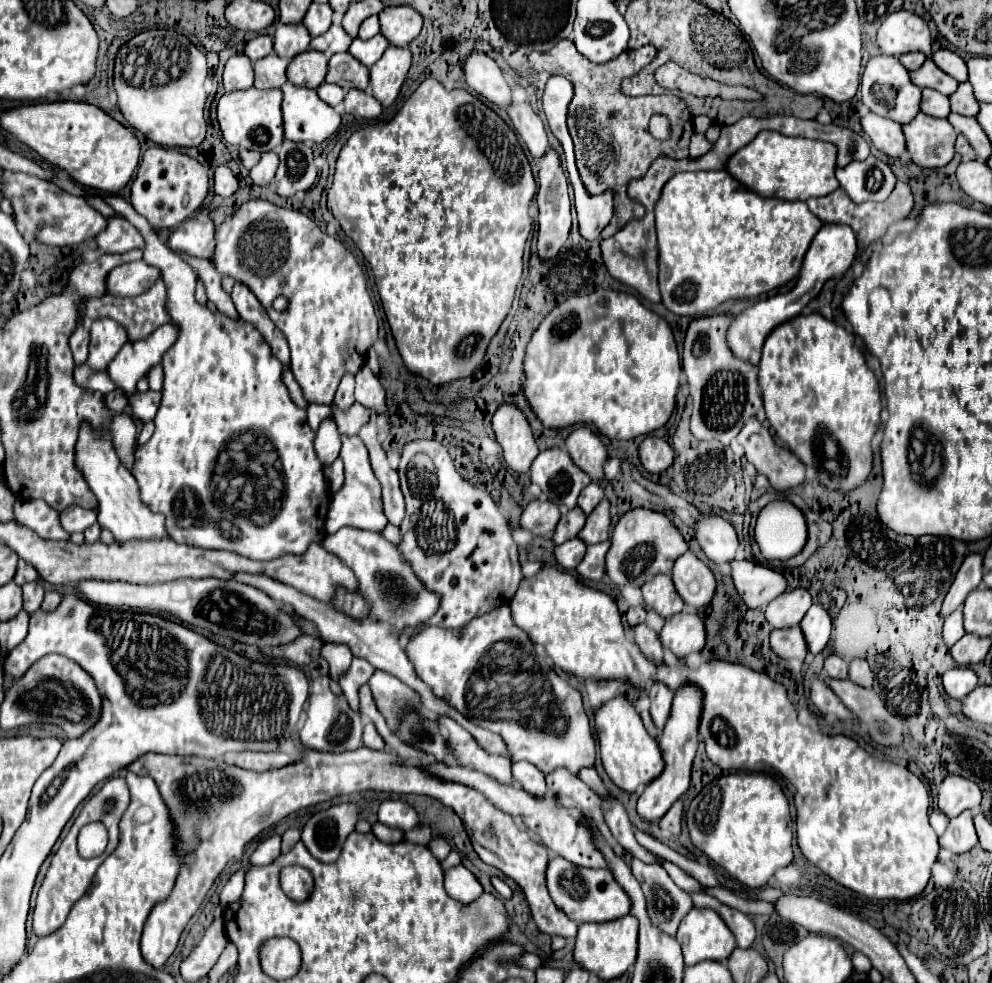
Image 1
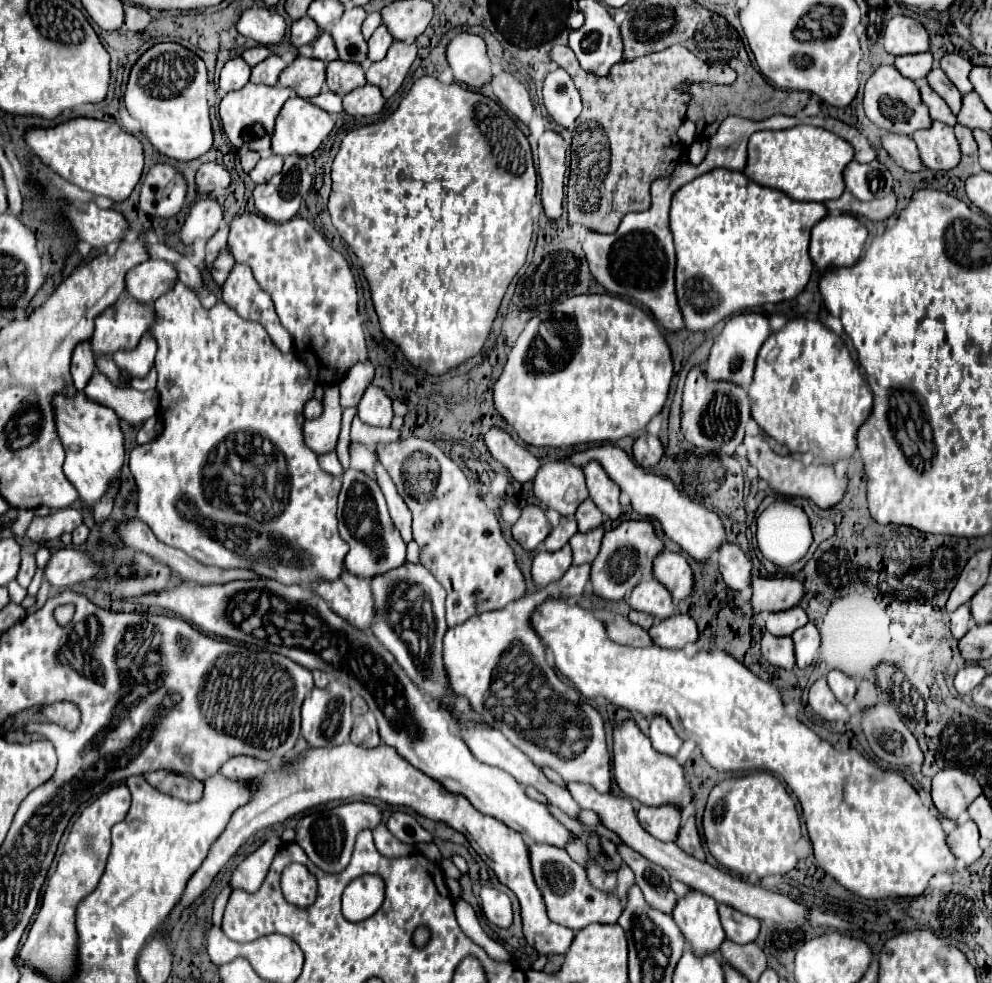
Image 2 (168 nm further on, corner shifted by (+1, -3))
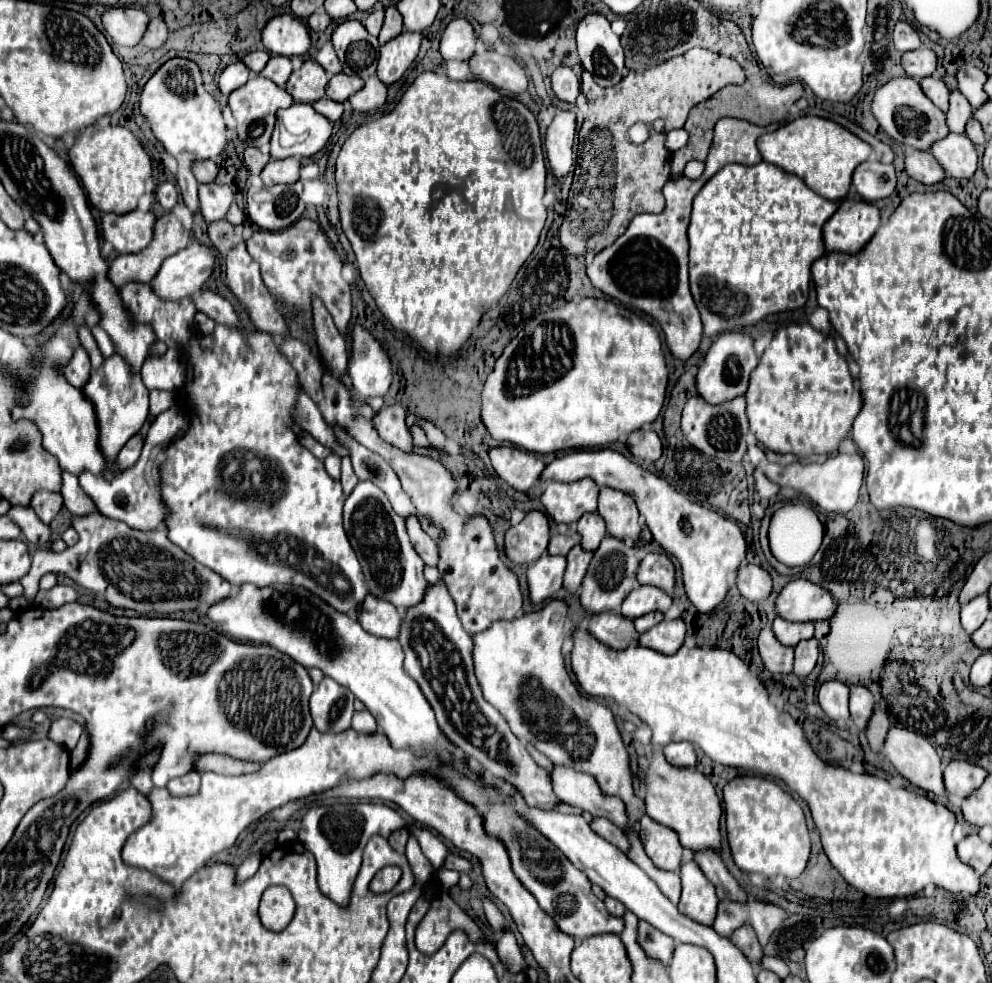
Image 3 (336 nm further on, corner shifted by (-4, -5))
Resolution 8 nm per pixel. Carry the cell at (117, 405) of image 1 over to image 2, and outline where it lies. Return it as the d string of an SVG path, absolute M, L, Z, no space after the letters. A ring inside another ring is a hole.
M79 391L73 399L65 399L65 395L59 395L53 399L53 405L57 405L57 427L61 431L61 443L65 447L65 477L73 483L77 489L81 501L87 507L95 507L113 483L121 481L121 469L125 463L125 439L123 431L119 427L119 417L111 407L105 407L101 403L95 403Z

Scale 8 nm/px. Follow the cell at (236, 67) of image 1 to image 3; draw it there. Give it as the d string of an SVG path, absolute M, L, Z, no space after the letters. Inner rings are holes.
M240 61L232 63L220 73L218 89L222 91L222 95L230 95L234 89L242 87L248 81L248 77L250 77L250 71L246 71L246 65L242 65Z

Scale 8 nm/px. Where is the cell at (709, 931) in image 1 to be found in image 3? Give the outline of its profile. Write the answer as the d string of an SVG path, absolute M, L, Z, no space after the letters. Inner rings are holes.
M684 857L680 865L682 897L678 903L680 913L692 917L698 923L712 925L718 907L718 897L714 885L704 877L700 867L692 857Z

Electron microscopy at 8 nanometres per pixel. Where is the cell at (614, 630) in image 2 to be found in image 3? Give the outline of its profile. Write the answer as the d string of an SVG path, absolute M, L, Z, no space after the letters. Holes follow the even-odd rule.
M598 613L590 617L586 631L612 649L636 647L640 633L634 629L634 621L620 613Z

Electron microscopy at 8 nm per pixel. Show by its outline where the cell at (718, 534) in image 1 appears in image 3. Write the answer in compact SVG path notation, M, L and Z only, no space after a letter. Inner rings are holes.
M746 565L738 571L738 589L748 601L760 603L772 593L772 577L758 565Z

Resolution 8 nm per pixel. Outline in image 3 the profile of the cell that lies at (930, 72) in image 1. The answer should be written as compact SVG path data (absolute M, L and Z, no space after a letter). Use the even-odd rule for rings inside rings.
M960 91L950 93L950 109L948 109L948 127L952 133L964 133L966 121L972 115L972 107L966 101L966 97L960 95Z

